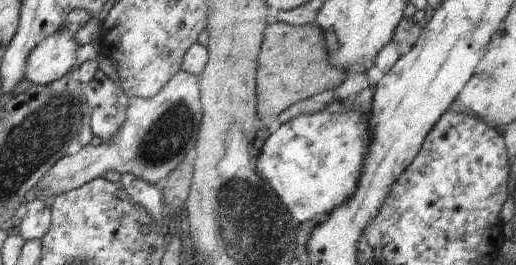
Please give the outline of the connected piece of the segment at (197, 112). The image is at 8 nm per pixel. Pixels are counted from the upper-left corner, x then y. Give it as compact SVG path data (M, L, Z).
M180 71L156 96L129 97L126 120L120 124L120 130L112 138L104 139L100 146L83 146L77 154L65 155L34 186L26 203L36 196L47 198L70 192L108 171L132 175L152 185L169 176L196 146L202 119L199 78L200 75Z

